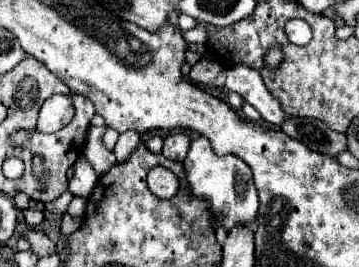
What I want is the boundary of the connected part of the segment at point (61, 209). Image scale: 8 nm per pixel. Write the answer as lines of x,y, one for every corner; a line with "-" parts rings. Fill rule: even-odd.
66,191
66,193
62,193
56,201
48,203
48,205
46,205
46,211
54,213
54,215
64,215
66,209
68,209
68,205
70,205
70,199
72,199
72,195

